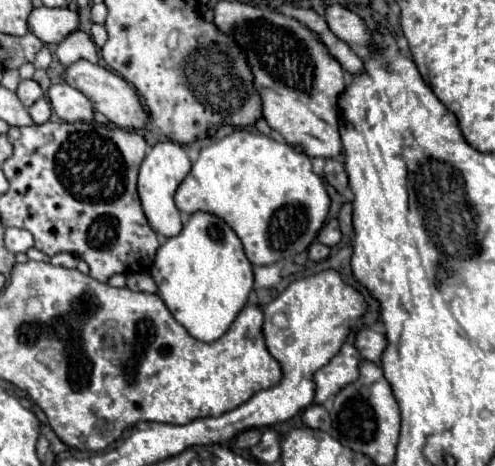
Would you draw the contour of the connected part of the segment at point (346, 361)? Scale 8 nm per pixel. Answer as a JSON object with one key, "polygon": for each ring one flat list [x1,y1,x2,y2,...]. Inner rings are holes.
{"polygon":[[345,343,341,351,323,367,315,373,315,401,325,403,329,397,333,397,343,385,349,385,359,377,359,363,361,363,361,353,355,349,353,343]]}

